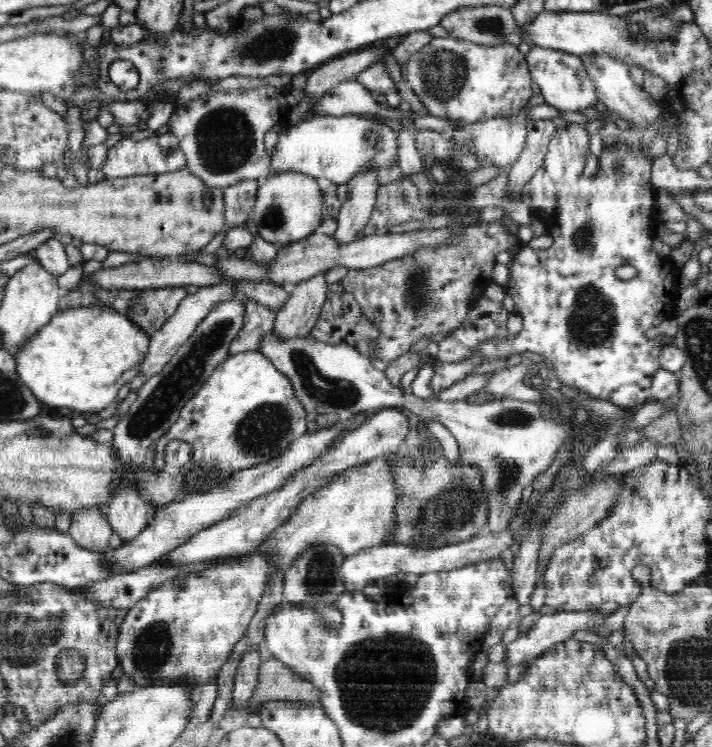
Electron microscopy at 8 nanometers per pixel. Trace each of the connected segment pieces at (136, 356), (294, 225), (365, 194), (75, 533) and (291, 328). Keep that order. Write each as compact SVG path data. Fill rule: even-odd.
M100 305L58 310L15 354L17 373L34 396L49 407L99 412L114 402L122 385L132 381L149 351L149 335L128 316Z
M296 171L276 173L261 181L250 217L254 220L254 229L264 241L283 247L318 231L322 216L326 215L320 181Z
M377 170L365 171L352 176L347 184L347 200L341 206L337 220L337 229L333 234L333 239L338 244L350 244L358 240L358 234L363 232L364 226L368 224L374 205L376 204L377 190L376 181Z
M96 508L83 509L72 514L69 536L78 547L94 552L109 549L113 529L104 511Z
M326 271L298 283L286 305L276 310L272 331L278 337L289 339L296 335L302 338L314 328L328 292L329 285L324 276Z

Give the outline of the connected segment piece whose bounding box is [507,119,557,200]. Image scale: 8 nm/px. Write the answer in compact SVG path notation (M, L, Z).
M550 119L530 120L527 124L524 149L516 163L511 166L507 178L507 192L511 200L521 200L522 188L536 174L536 170L541 168L556 129L556 124Z

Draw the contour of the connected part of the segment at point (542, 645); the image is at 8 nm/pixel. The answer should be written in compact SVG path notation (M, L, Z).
M582 610L582 612L558 611L551 615L544 614L533 624L530 630L522 633L514 642L507 646L505 661L510 666L522 664L522 662L530 662L530 660L536 659L538 655L552 651L556 644L570 640L575 631L588 632L593 627L594 629L602 628L608 616L610 614L601 614L599 610L596 610L596 612L589 612L589 610Z

